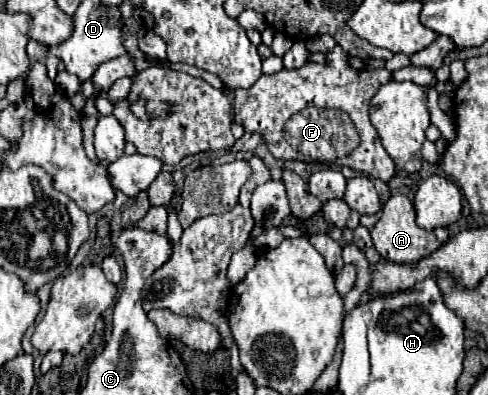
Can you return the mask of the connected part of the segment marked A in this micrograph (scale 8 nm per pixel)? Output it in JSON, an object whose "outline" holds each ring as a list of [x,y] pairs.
{"outline":[[[395,194],[385,202],[383,214],[381,214],[379,222],[375,224],[375,228],[371,230],[371,238],[373,238],[375,250],[381,254],[383,260],[391,260],[397,264],[415,264],[415,262],[431,256],[435,250],[439,250],[443,246],[441,240],[449,238],[449,230],[447,228],[435,228],[435,230],[419,228],[415,224],[413,202],[403,194]]]}

